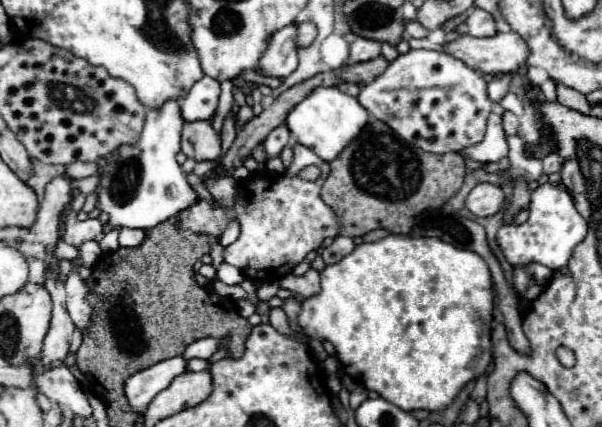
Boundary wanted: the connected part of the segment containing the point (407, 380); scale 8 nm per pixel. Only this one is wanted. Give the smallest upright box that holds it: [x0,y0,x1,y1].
[298,235,494,411]

